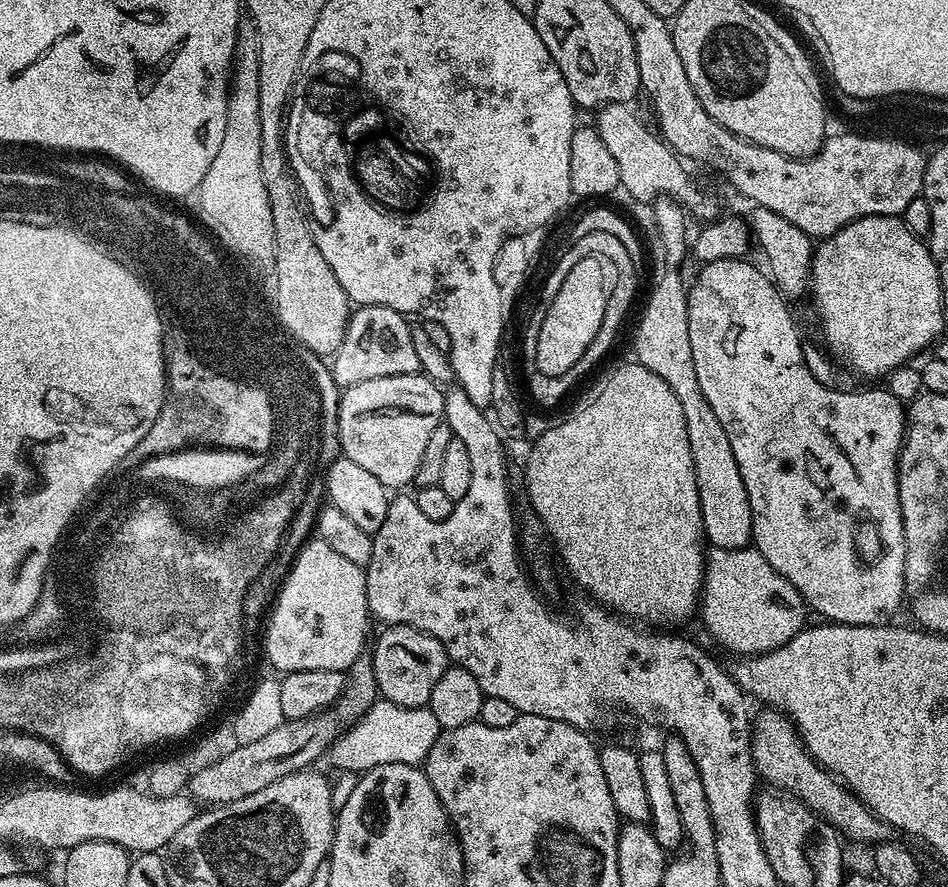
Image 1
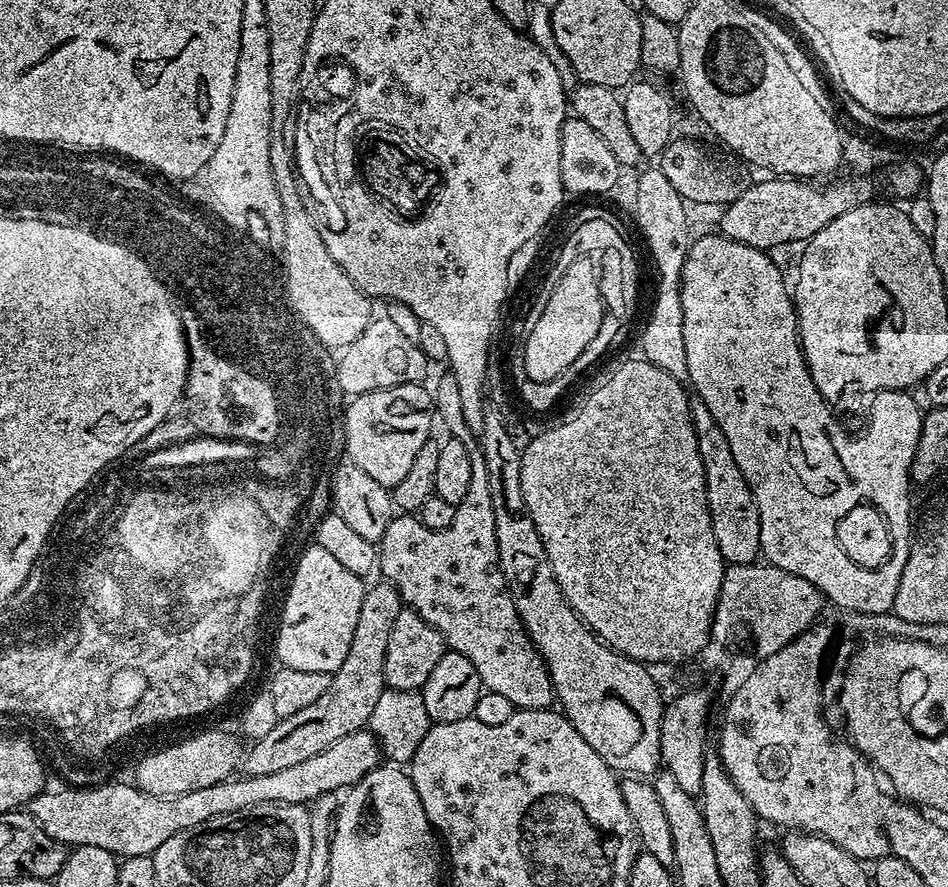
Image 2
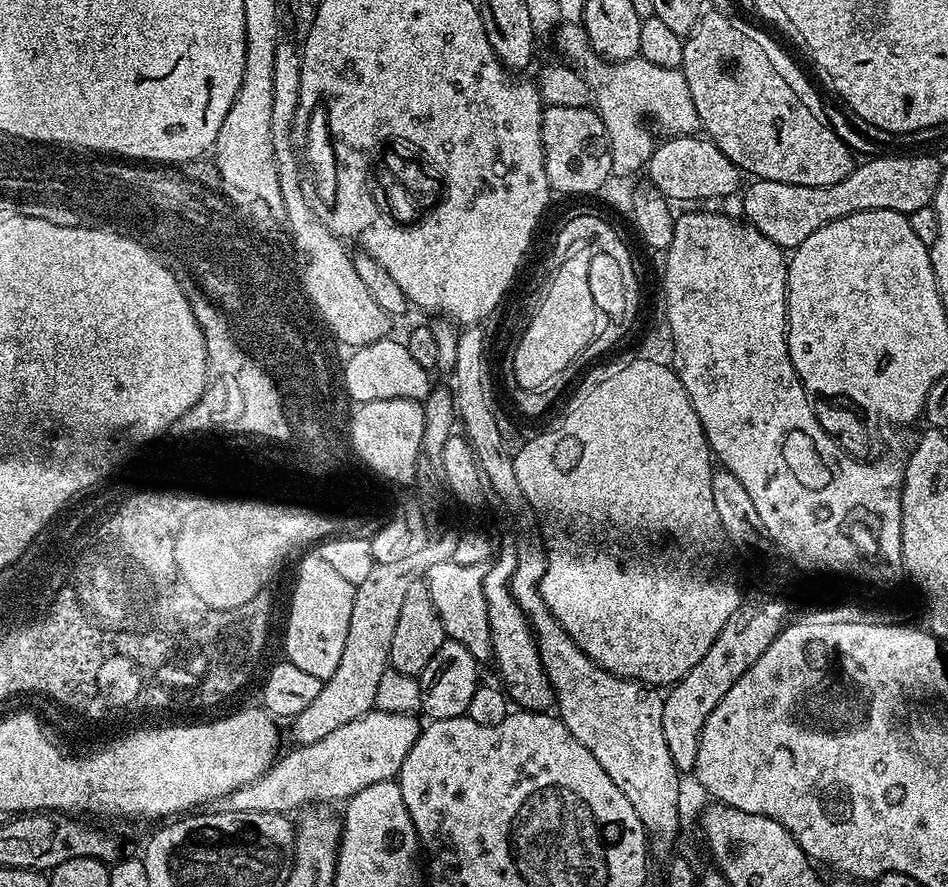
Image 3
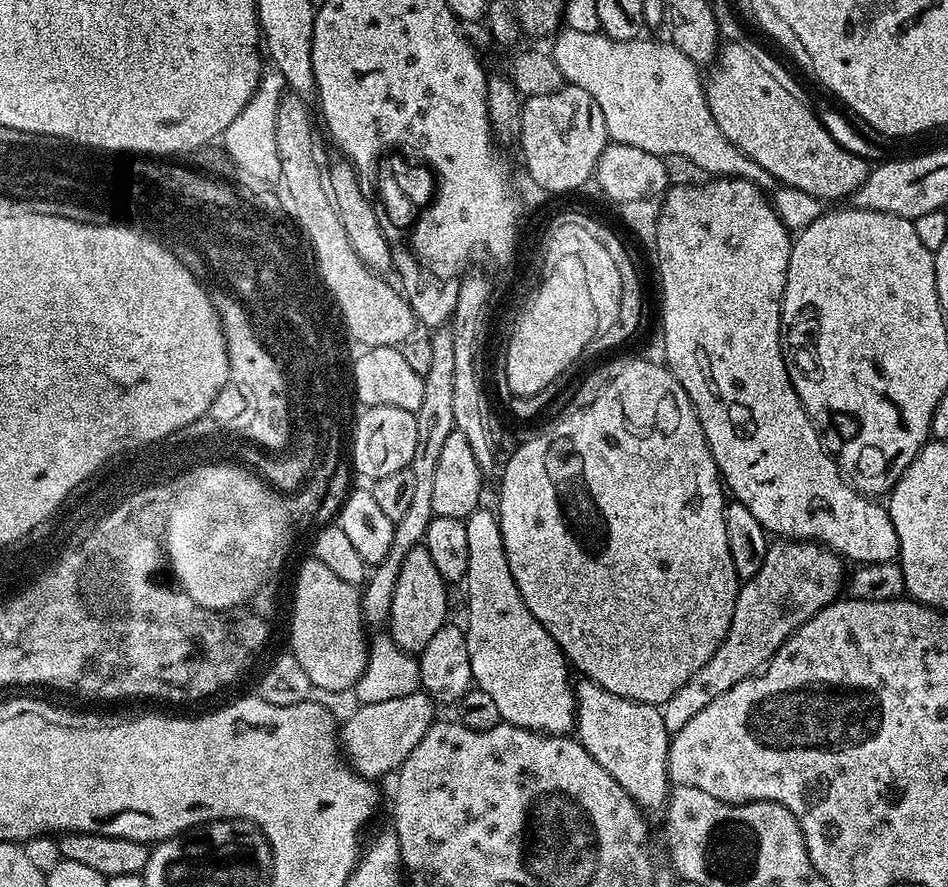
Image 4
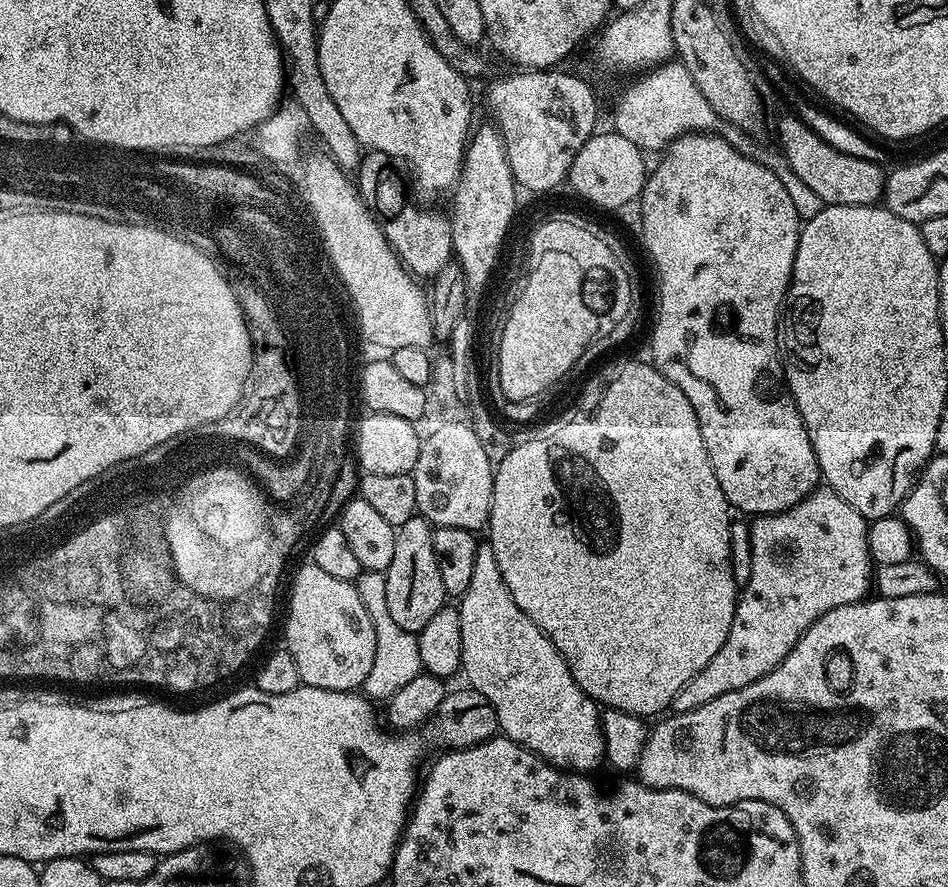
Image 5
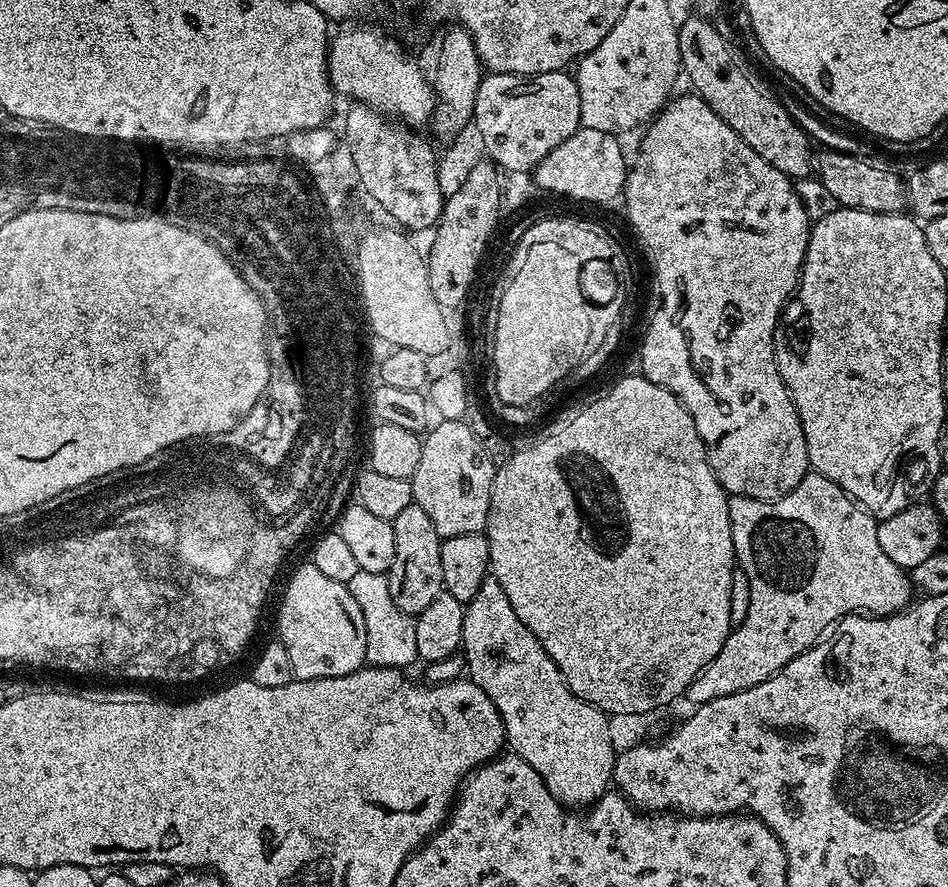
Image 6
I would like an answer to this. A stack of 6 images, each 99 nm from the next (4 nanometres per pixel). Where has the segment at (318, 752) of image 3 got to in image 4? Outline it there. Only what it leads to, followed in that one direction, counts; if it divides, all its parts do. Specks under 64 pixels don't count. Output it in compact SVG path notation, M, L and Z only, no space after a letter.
M423 690L414 694L406 694L406 698L390 698L387 702L360 704L357 709L357 712L345 724L343 721L342 752L348 763L352 765L353 772L369 778L384 776L387 772L395 773L400 765L406 762L410 750L414 750L414 746L422 742L422 734L426 734L428 727L433 724L434 717L437 715L435 712L438 711L432 697Z

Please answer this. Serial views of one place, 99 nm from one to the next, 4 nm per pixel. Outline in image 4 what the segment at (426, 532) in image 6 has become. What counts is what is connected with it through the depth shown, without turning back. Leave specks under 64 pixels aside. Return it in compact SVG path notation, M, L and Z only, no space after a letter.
M417 546L406 554L402 566L398 570L398 582L394 586L394 598L390 602L390 614L388 615L387 631L393 642L402 650L413 654L419 654L438 634L438 630L449 619L448 616L448 588L449 585L438 574L430 554Z

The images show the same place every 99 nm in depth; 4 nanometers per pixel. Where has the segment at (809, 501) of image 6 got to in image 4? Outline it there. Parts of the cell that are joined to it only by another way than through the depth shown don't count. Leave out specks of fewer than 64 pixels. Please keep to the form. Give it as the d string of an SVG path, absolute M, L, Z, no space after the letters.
M777 539L769 543L766 562L754 578L743 581L736 596L734 618L728 637L718 646L714 658L679 688L660 708L662 722L671 734L682 730L698 710L710 706L718 694L756 675L808 620L841 595L846 584L845 561L835 552L811 540Z

